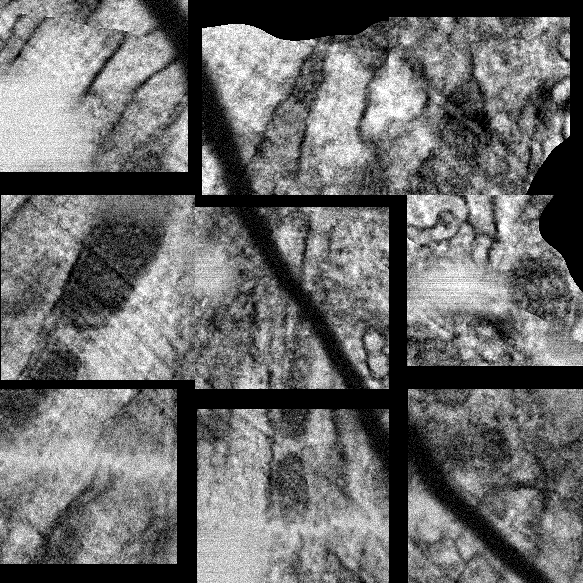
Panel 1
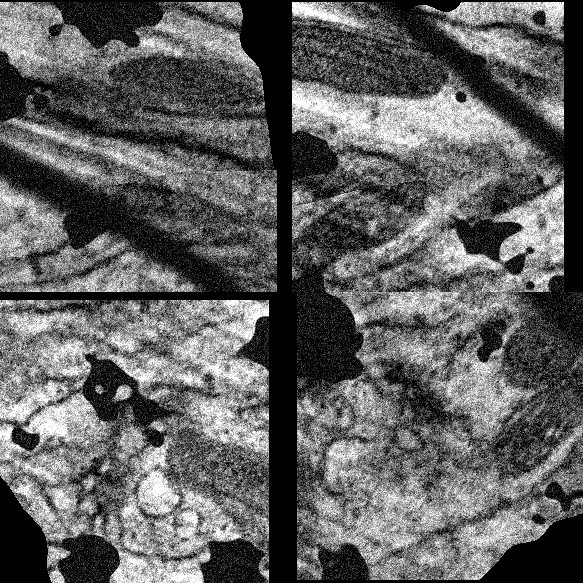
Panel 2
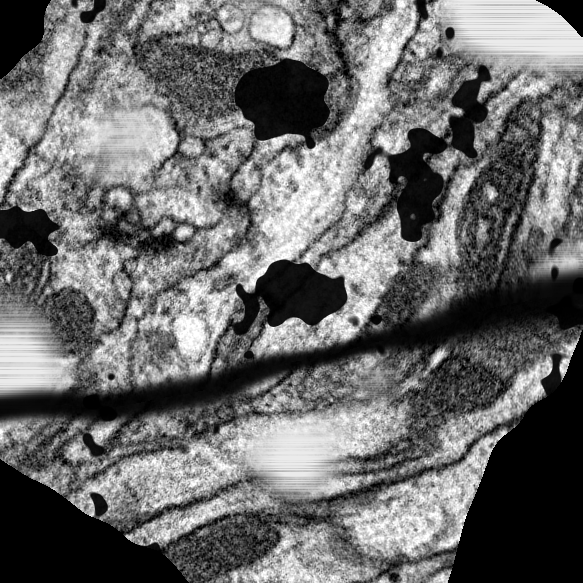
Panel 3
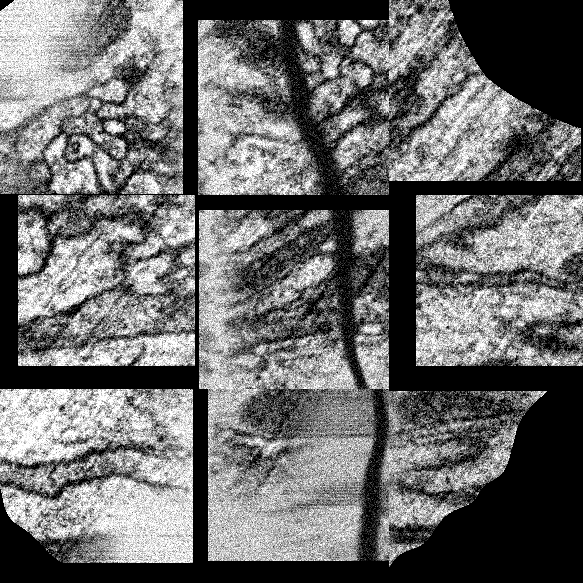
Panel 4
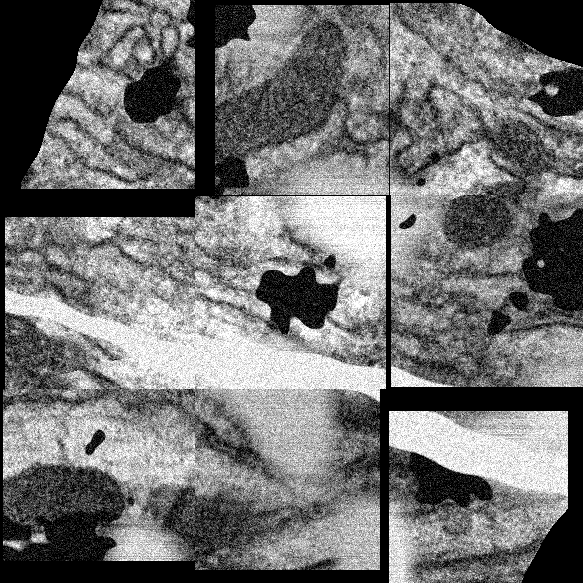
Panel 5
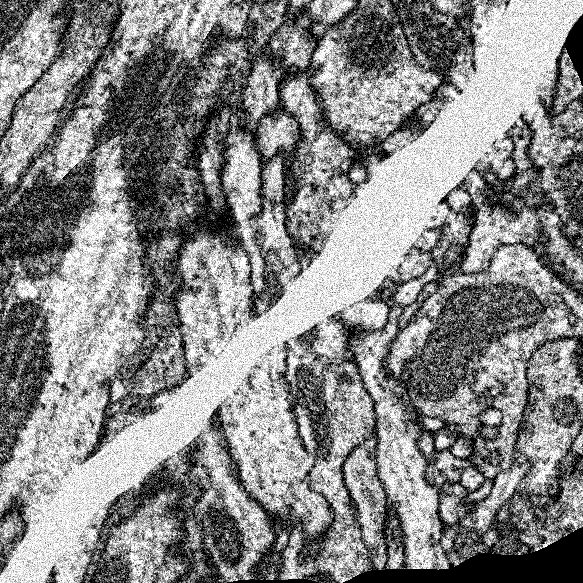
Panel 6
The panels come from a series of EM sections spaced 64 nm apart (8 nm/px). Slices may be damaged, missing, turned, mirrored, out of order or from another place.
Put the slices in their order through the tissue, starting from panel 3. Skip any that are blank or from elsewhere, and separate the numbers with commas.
3, 2, 5, 6, 1, 4

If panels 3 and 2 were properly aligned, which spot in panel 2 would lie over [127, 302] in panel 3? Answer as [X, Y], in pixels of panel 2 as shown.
[470, 338]

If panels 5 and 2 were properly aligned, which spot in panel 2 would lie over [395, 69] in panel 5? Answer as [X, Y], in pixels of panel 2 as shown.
[389, 508]

